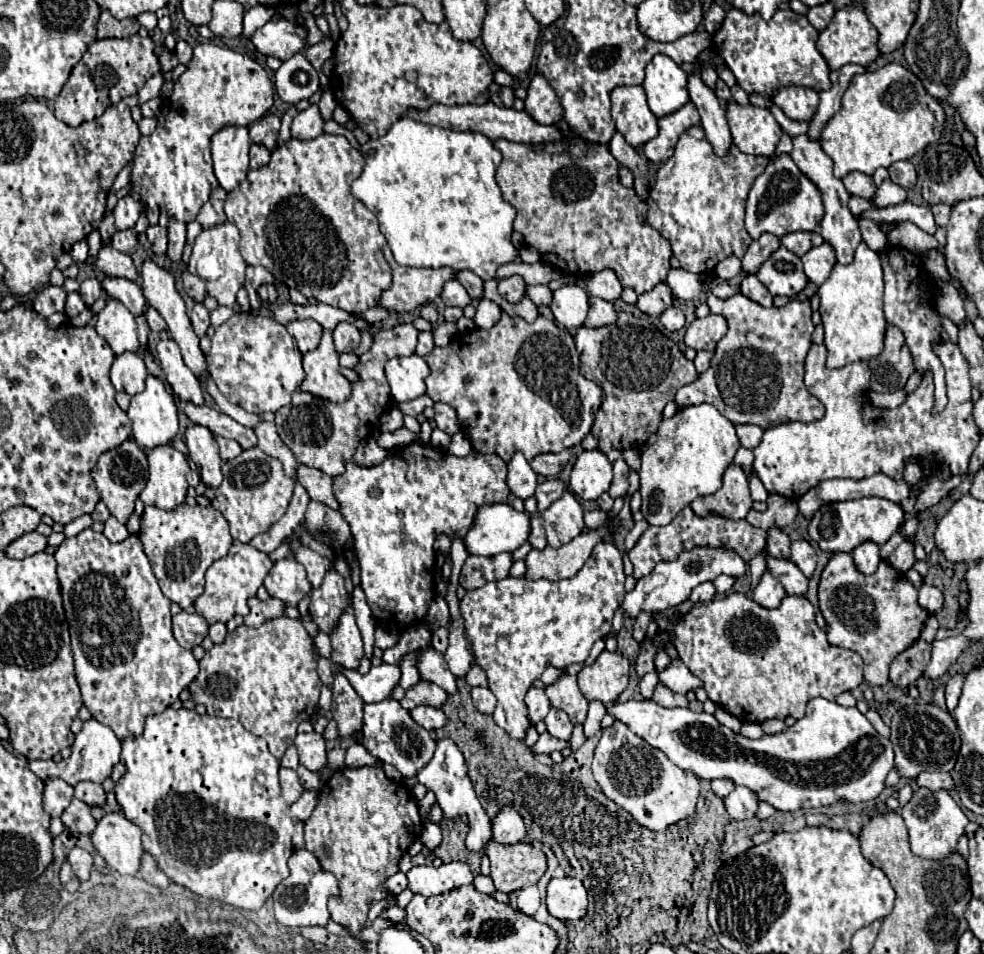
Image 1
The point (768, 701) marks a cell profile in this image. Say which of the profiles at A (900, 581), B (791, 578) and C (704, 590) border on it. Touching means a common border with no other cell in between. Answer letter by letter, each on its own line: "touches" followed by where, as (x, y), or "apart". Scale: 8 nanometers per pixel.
A: touches (848, 649)
B: touches (795, 594)
C: touches (707, 602)

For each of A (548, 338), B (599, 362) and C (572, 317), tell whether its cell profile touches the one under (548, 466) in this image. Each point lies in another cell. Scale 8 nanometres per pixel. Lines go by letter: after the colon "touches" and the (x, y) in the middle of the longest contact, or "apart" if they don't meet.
A: touches (550, 452)
B: apart
C: apart

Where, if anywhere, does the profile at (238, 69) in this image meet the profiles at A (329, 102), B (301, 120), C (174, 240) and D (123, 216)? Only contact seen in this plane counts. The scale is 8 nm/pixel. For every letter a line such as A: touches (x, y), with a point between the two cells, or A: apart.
A: apart
B: apart
C: touches (178, 219)
D: touches (137, 200)

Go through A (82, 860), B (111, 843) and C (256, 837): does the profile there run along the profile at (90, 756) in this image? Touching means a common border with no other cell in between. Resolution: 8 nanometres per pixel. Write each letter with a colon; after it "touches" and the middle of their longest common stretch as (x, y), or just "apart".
A: apart
B: apart
C: touches (120, 750)

